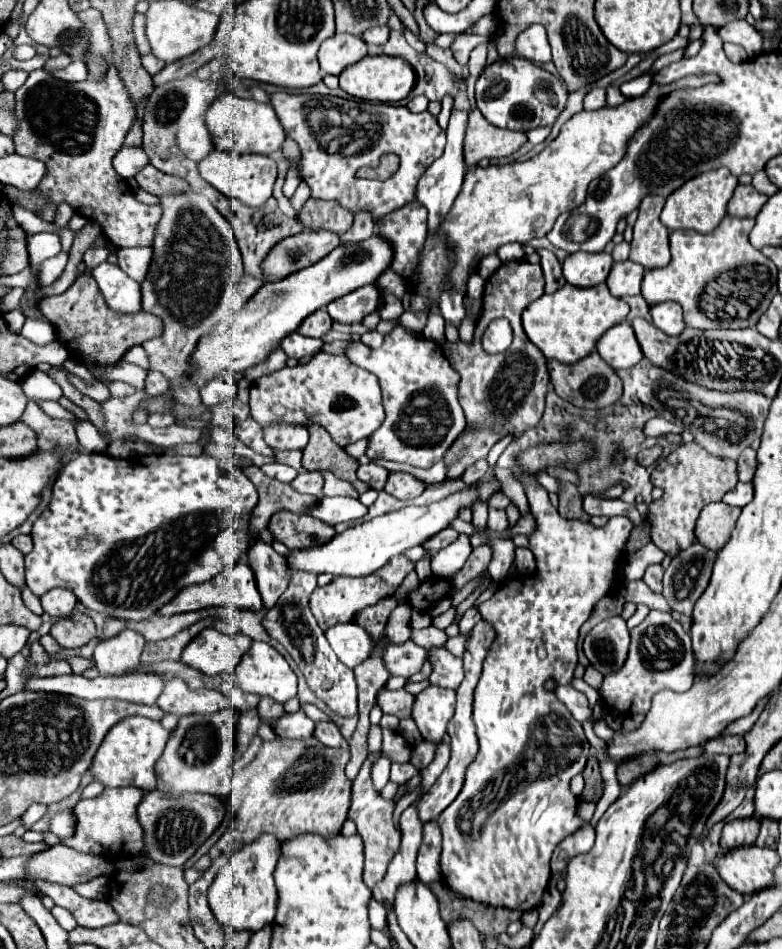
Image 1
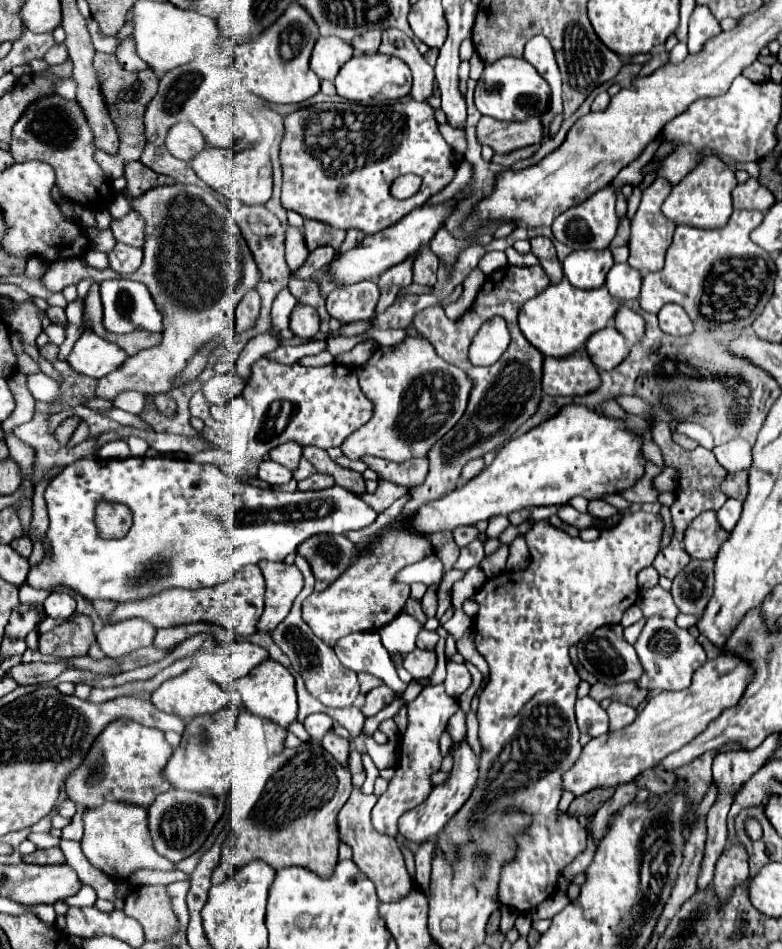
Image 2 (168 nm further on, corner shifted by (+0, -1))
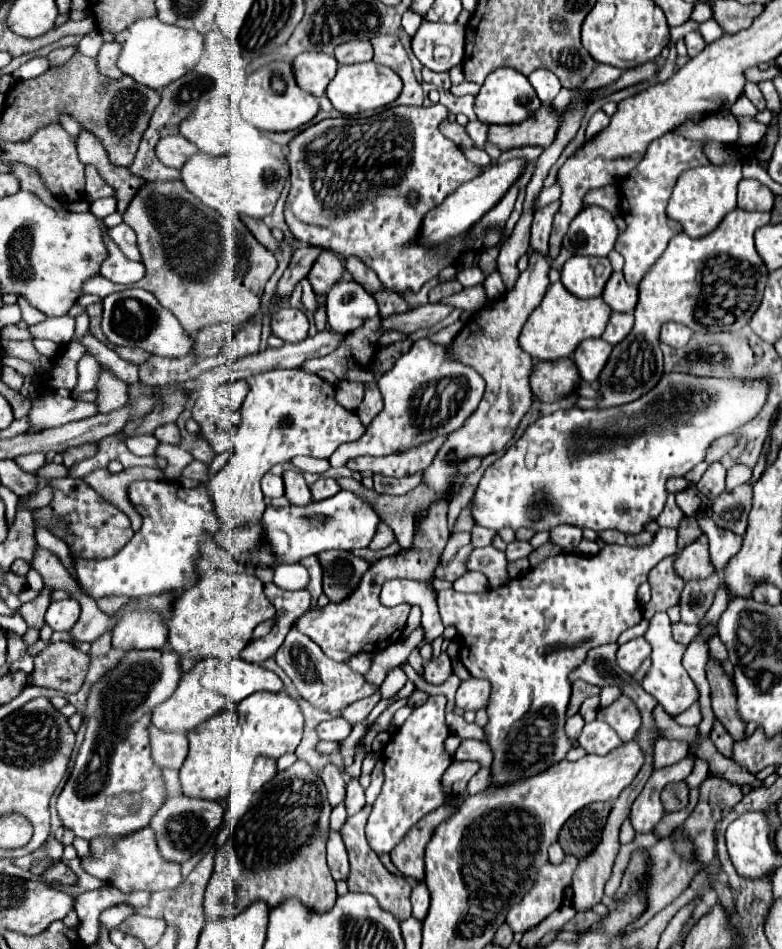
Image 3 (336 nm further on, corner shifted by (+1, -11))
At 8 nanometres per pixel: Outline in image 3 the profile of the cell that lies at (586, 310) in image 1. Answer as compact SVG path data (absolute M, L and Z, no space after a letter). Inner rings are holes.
M555 282L549 286L543 302L529 314L519 334L519 344L537 362L569 358L583 340L601 338L609 322L609 316L611 308L601 298L589 298L589 300L575 298L571 292L565 290L561 282Z

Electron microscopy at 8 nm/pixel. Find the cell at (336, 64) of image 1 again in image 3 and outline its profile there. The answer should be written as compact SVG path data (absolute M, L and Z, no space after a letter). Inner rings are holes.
M303 52L295 60L295 80L297 84L313 92L313 96L323 96L329 82L335 78L337 72L337 60L335 56L323 54L323 52Z

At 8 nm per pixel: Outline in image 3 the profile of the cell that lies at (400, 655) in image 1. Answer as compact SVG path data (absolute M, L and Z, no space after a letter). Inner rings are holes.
M445 650L439 654L439 658L433 658L423 666L423 678L429 684L443 684L449 676L451 676L451 662Z

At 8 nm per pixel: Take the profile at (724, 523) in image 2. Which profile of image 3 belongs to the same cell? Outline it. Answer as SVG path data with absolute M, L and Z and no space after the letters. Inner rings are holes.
M697 514L697 522L703 534L707 534L709 538L709 552L711 552L711 562L715 566L715 572L721 572L723 564L727 564L727 560L735 556L735 552L739 552L741 536L731 530L719 528L707 514Z

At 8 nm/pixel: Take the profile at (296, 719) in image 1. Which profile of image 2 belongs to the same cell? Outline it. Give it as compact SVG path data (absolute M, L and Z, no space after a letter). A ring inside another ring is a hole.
M320 712L320 714L310 714L310 716L304 720L304 728L306 728L306 732L312 736L314 742L322 740L322 736L324 736L332 726L334 726L334 720L332 720L328 714L324 714L324 712Z

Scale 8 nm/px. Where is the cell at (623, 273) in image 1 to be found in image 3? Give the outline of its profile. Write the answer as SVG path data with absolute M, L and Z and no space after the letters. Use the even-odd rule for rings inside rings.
M613 272L603 290L603 300L615 312L633 312L637 306L637 286L627 284L621 272Z

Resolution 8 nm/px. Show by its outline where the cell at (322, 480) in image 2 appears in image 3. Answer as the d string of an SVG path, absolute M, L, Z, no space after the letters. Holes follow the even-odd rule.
M319 478L315 484L311 484L311 494L313 494L313 500L325 500L325 498L331 498L339 492L339 484L333 480L333 478Z

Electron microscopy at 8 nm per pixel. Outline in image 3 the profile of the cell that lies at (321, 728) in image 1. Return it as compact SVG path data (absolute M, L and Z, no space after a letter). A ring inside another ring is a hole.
M327 764L321 770L321 778L327 786L327 798L331 802L331 806L337 806L339 802L345 800L345 780L343 780L343 772L335 766L335 764Z

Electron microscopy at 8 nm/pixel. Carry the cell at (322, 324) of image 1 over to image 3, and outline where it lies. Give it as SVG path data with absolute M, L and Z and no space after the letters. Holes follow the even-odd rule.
M283 306L273 314L271 330L275 336L279 336L285 342L301 342L307 338L309 332L309 320L301 310Z

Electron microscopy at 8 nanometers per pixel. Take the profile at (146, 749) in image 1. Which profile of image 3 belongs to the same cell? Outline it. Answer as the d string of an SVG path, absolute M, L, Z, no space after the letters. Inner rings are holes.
M173 650L129 652L115 670L93 684L85 722L87 732L75 768L57 798L57 812L75 836L93 840L101 834L125 836L149 826L151 816L167 800L161 768L151 758L147 726L151 708L175 692L181 678L179 654Z

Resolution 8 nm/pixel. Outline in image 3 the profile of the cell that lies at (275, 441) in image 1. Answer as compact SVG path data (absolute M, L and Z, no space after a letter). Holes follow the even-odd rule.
M285 470L283 472L283 480L285 480L285 496L289 498L291 504L309 504L311 500L311 492L303 480L303 474L297 470Z

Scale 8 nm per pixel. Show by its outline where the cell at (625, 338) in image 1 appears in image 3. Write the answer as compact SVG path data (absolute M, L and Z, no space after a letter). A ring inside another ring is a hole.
M597 338L597 340L585 340L573 354L573 360L579 368L579 374L583 380L593 382L599 378L599 374L603 372L609 356L613 352L613 346L607 344L605 340Z

